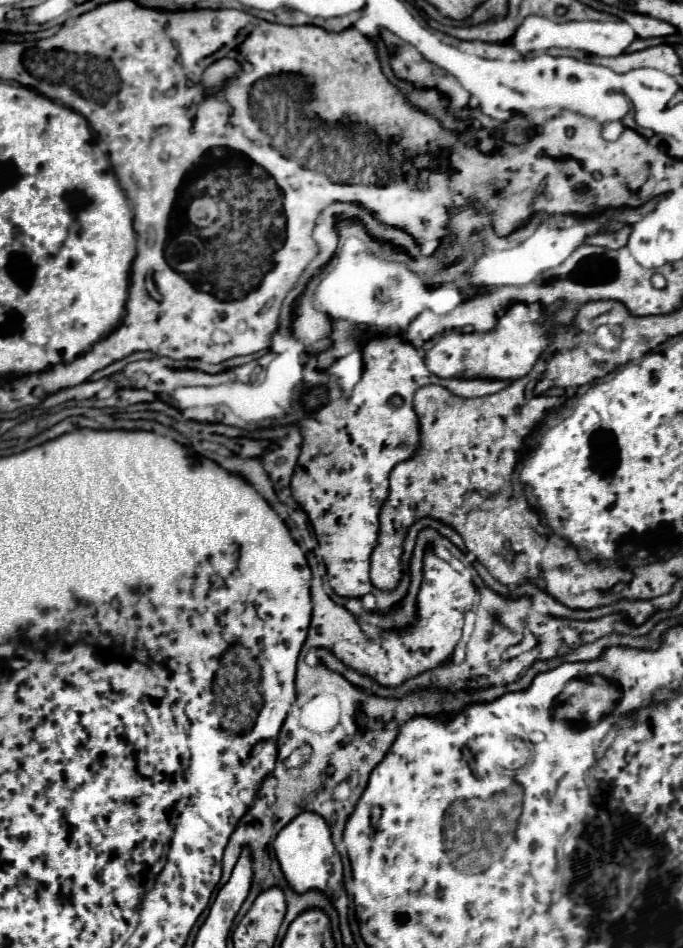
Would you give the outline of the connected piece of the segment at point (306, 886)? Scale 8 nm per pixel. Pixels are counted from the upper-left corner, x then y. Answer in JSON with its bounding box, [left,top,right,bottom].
[274,813,342,893]

